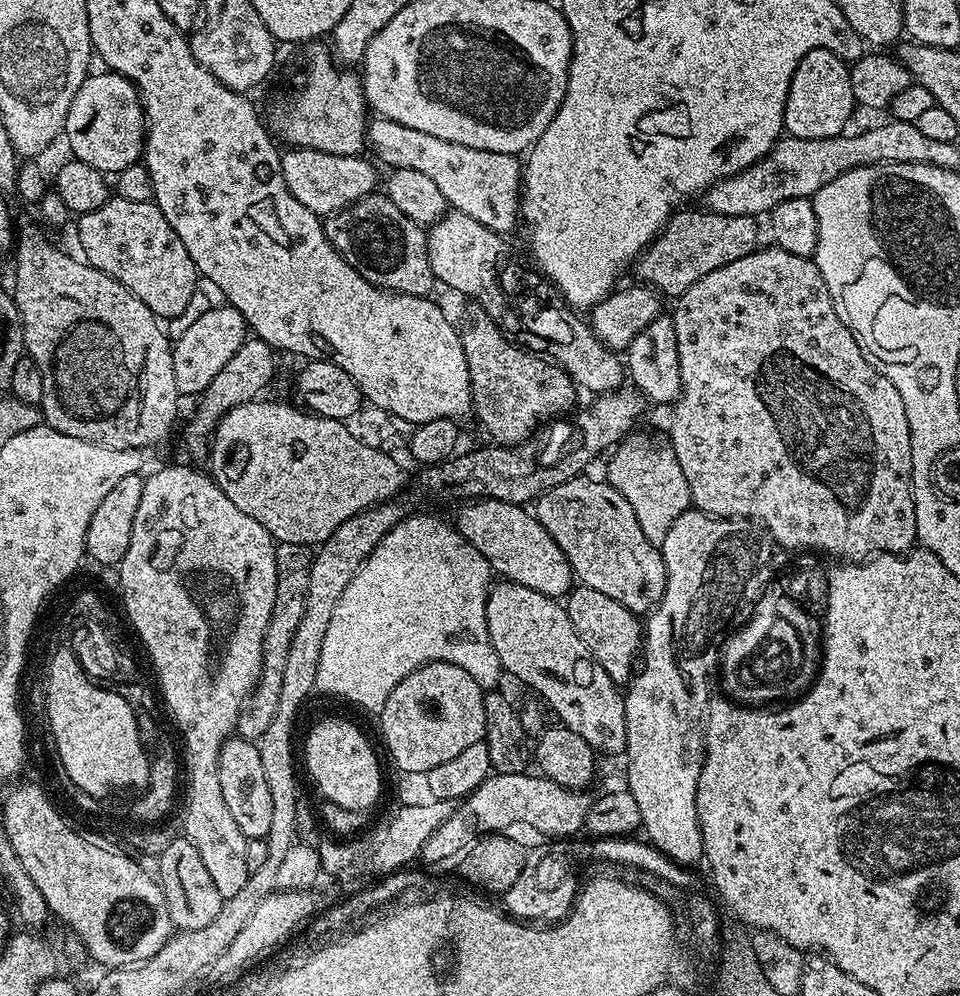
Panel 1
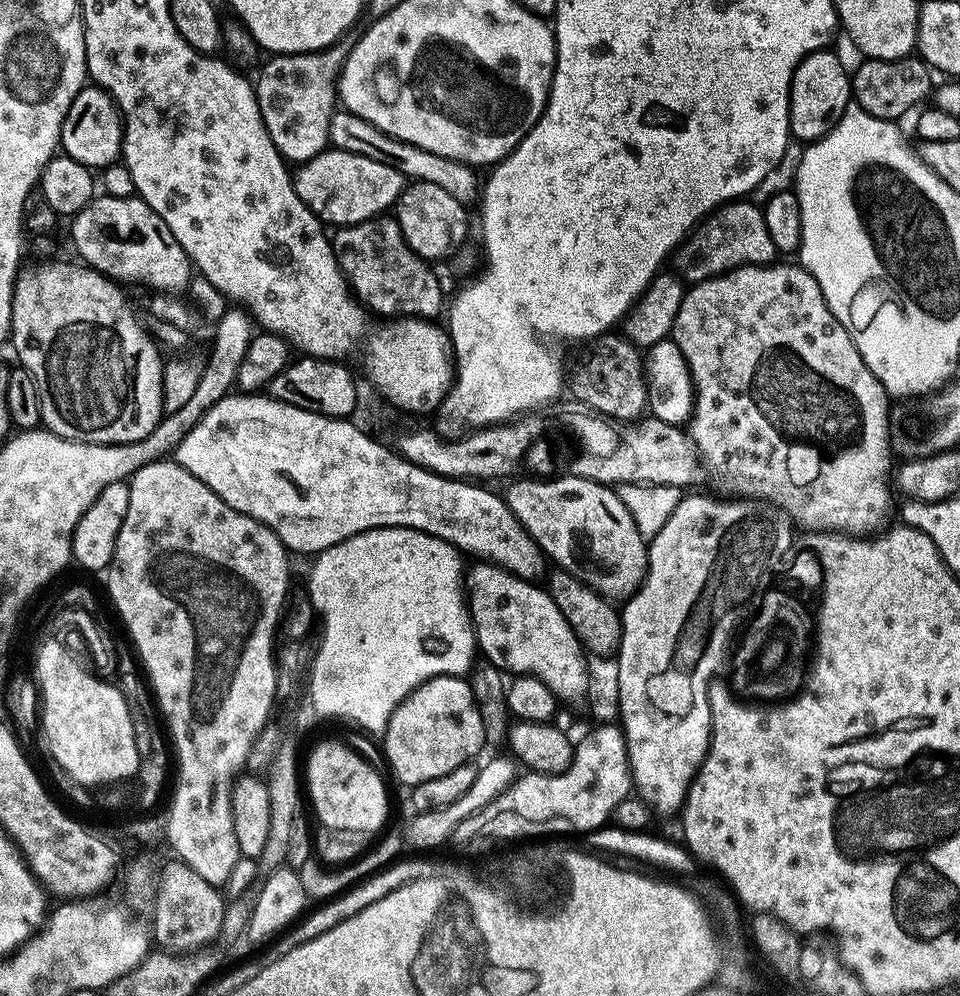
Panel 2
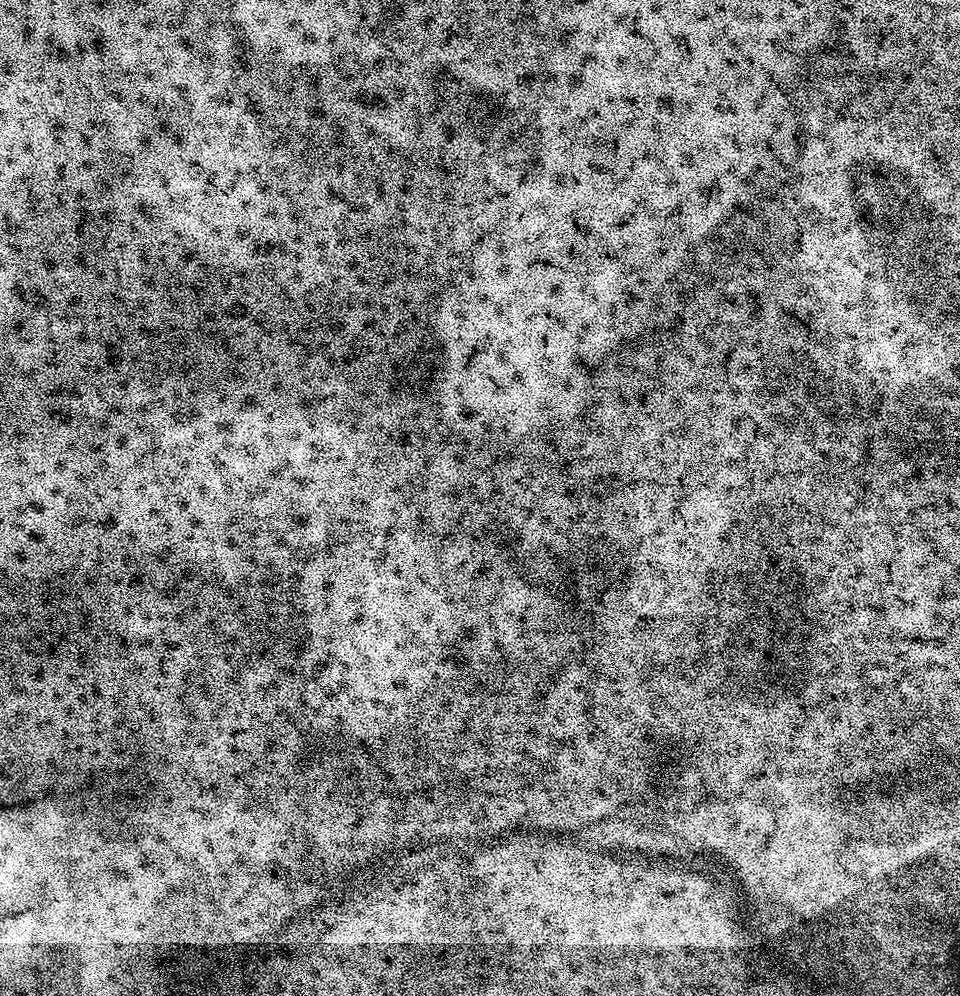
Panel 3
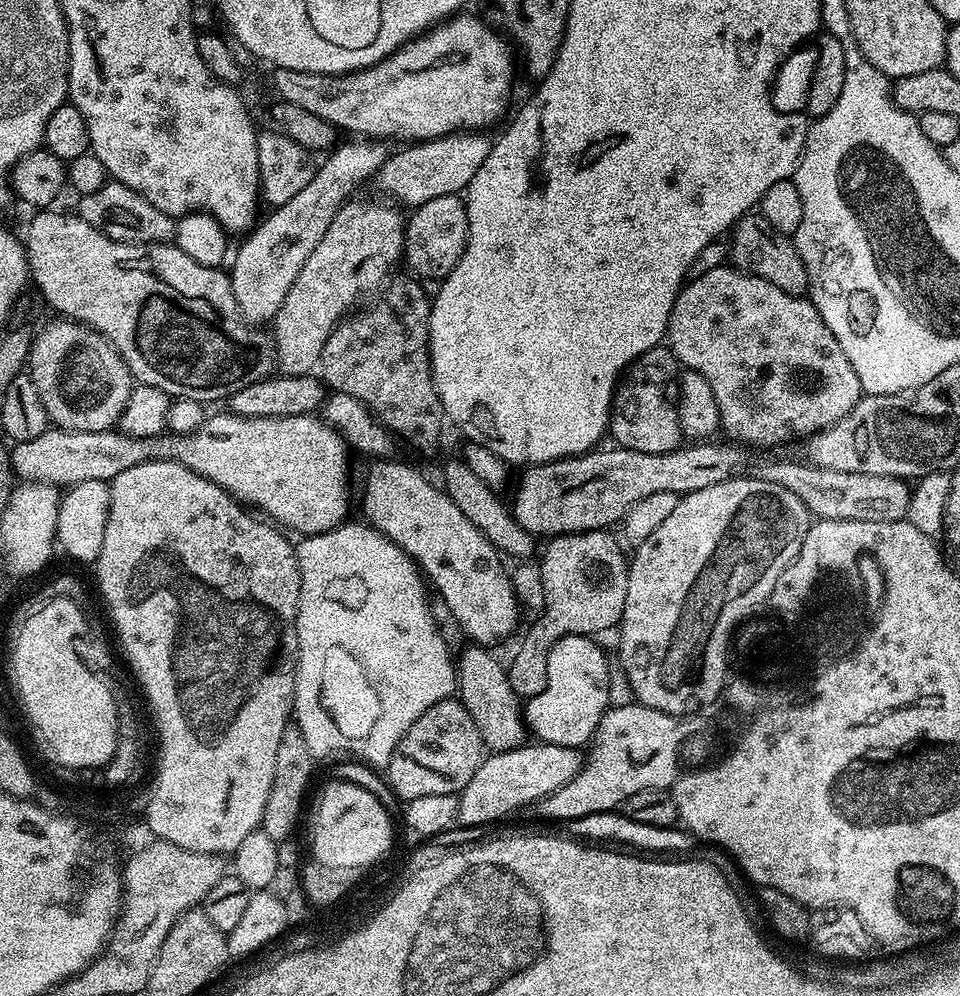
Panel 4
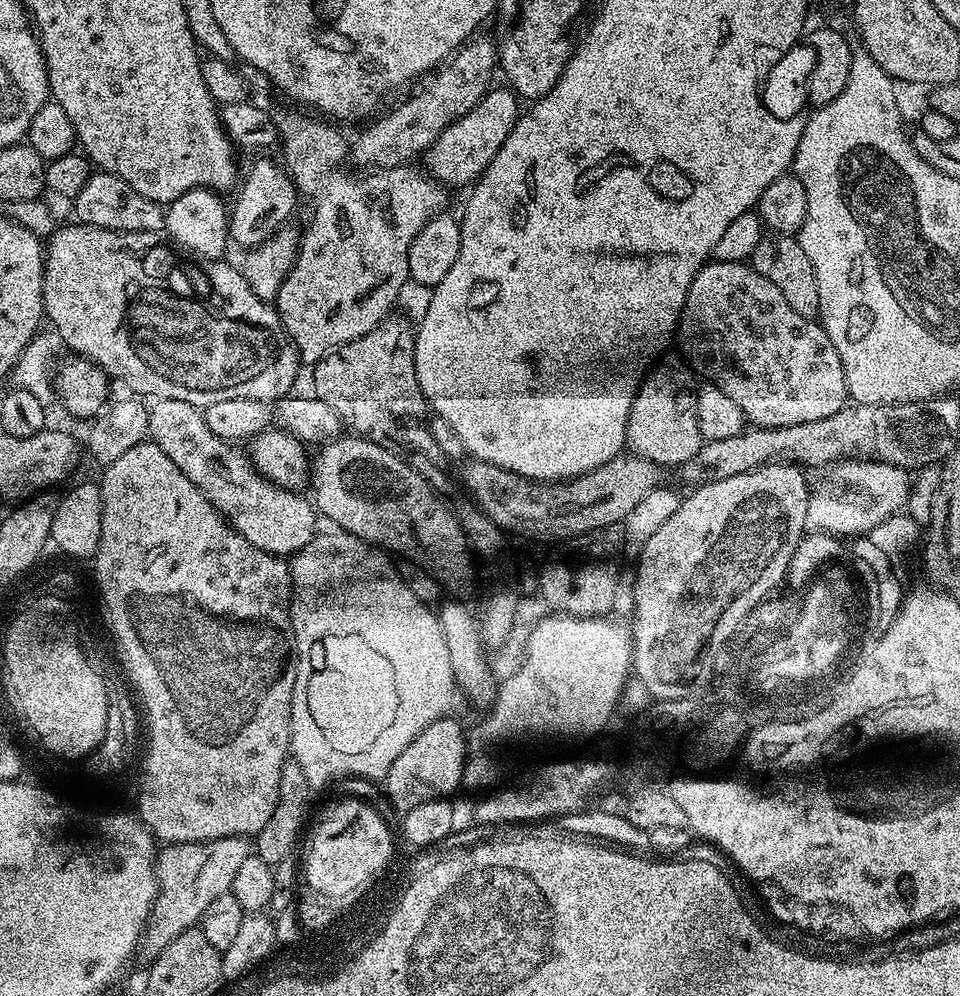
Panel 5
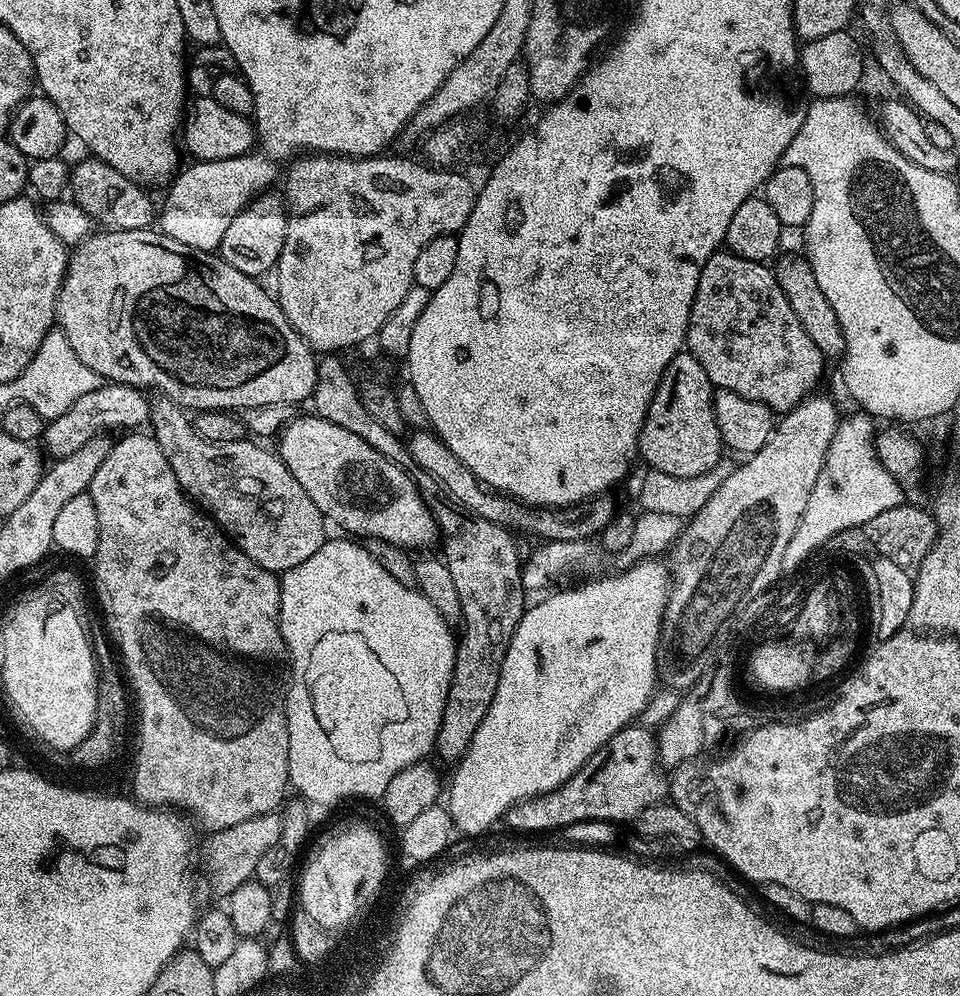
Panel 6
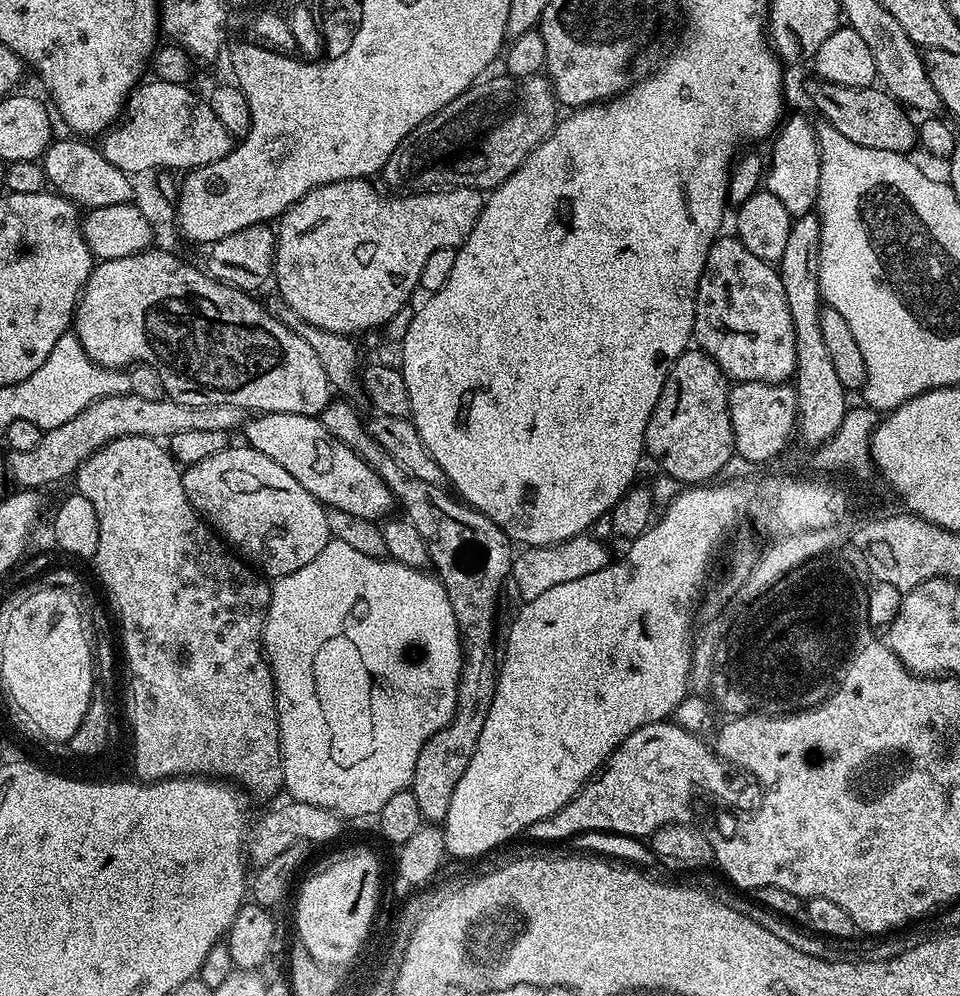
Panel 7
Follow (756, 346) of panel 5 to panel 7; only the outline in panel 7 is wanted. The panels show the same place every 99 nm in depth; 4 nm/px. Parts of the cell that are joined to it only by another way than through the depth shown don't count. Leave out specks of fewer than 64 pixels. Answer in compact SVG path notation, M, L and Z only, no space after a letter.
M721 235L710 246L706 266L700 271L692 331L700 351L718 362L729 381L783 384L796 375L794 322L790 318L790 306L786 302L786 290L782 290L779 271L762 258L750 254L735 235Z

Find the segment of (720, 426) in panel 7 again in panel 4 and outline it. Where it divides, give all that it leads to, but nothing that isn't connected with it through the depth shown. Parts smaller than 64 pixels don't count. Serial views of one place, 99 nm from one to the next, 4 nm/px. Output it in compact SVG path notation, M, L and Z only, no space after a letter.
M657 346L642 354L634 363L629 364L622 379L616 385L616 394L612 397L610 417L610 436L622 448L638 450L642 454L666 454L674 452L682 444L678 406L680 405L680 373L682 365L672 353L671 347Z

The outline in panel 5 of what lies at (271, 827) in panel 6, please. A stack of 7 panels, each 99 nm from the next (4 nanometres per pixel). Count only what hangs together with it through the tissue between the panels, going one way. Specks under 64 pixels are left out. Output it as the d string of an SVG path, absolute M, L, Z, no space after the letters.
M242 836L161 847L156 854L156 900L152 903L148 925L144 927L143 937L138 945L139 959L144 959L144 962L155 960L158 954L162 954L162 950L166 950L166 946L170 946L170 942L174 942L174 938L178 938L178 934L182 934L188 928L197 927L210 903L222 895L231 893L234 877L238 875L238 869L242 866L242 862L246 862L248 855L250 855L250 844Z

